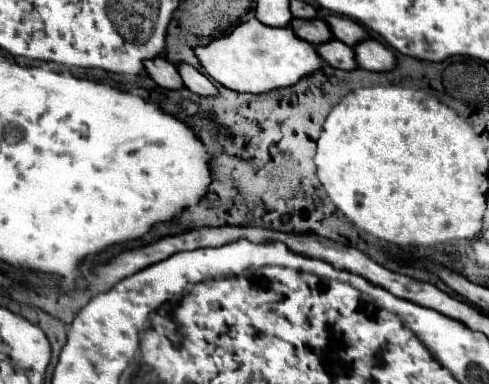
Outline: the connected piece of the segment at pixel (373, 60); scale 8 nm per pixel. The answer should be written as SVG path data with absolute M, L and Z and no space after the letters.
M361 40L355 48L355 60L359 64L359 68L363 70L373 70L373 72L383 72L383 70L391 70L395 66L395 56L393 52L377 42L377 40Z

